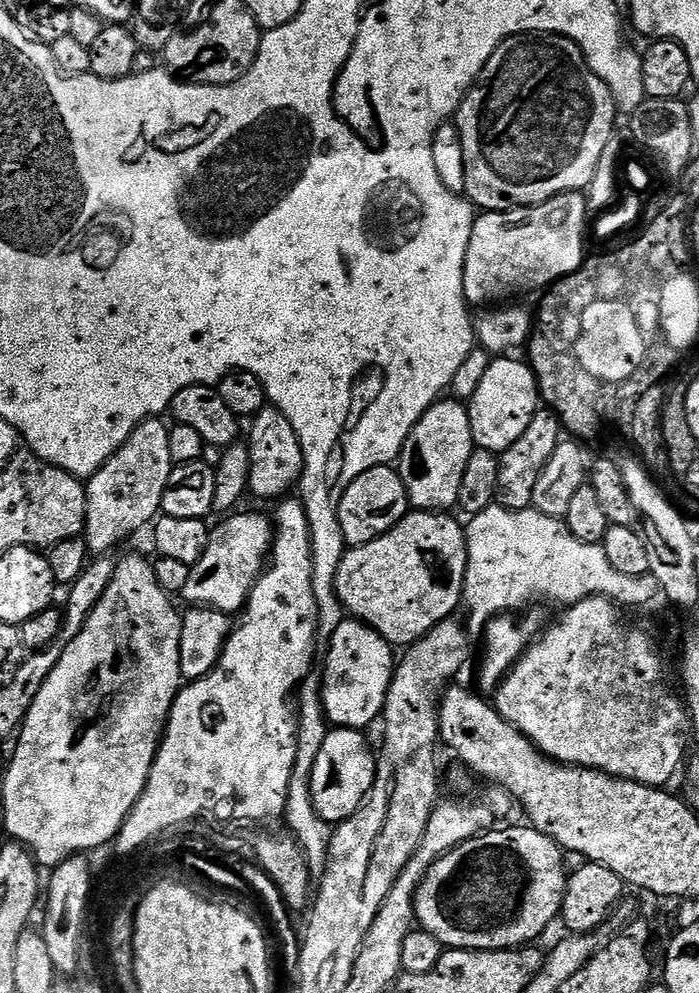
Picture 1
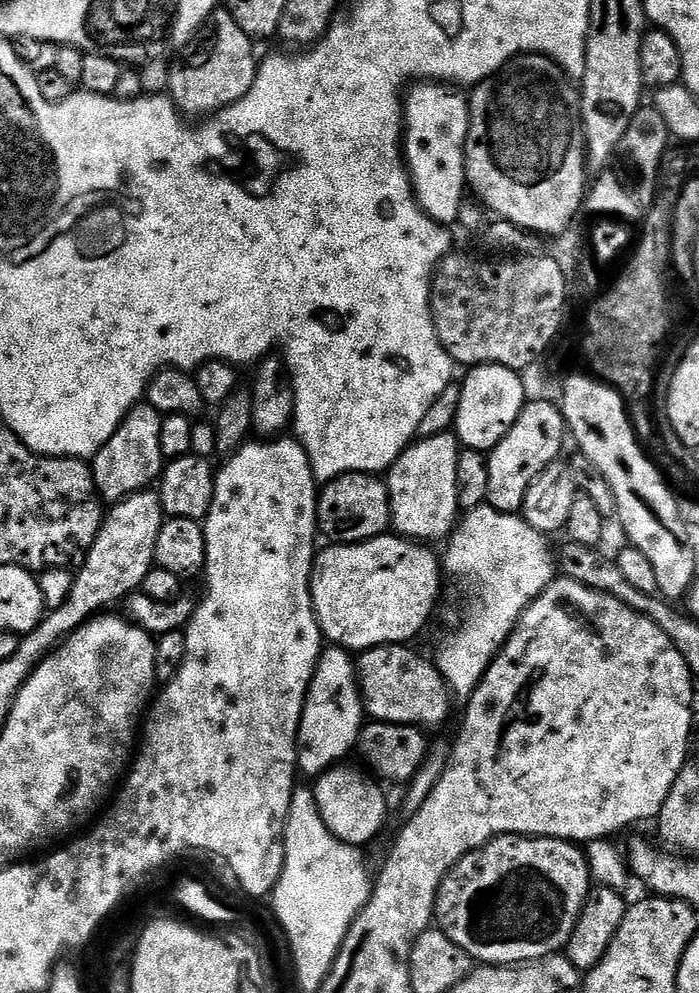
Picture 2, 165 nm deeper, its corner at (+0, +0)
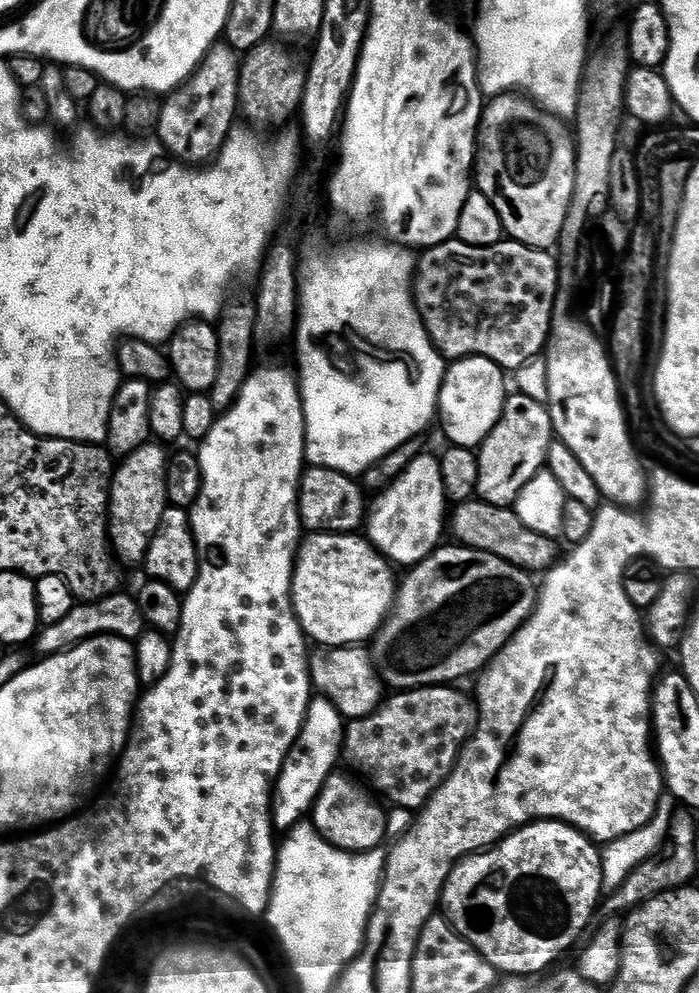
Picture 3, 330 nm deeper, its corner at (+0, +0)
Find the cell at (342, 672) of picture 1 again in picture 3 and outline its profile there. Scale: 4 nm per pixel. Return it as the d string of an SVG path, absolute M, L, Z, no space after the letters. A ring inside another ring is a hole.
M317 695L308 704L308 713L294 746L284 759L284 768L274 785L274 824L287 830L301 823L316 807L322 786L337 771L344 751L345 717L325 696Z

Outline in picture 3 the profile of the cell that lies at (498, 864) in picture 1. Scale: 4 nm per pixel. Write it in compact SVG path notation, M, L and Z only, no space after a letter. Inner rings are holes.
M538 820L530 824L524 825L523 828L507 835L504 837L503 840L500 841L499 844L481 852L481 853L473 853L471 856L465 856L463 860L460 861L459 864L456 865L454 871L448 875L448 880L444 884L444 891L442 893L442 908L443 911L446 913L448 921L452 923L452 927L455 928L458 935L462 938L466 938L471 942L475 948L483 954L483 956L492 963L492 965L496 968L499 973L503 975L511 975L511 976L538 976L542 973L545 973L550 967L553 967L553 964L564 952L568 951L580 938L587 933L587 926L588 923L592 920L592 915L595 914L596 908L598 912L598 905L601 903L602 900L602 893L604 892L604 879L602 878L602 866L600 865L600 853L601 849L597 847L595 843L589 837L585 836L584 833L578 831L576 828L573 828L571 824L564 824L560 820Z

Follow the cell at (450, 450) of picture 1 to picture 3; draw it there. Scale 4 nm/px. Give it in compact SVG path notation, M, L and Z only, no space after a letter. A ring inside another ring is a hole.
M430 455L414 458L404 472L377 495L381 496L374 500L366 521L367 539L396 566L421 564L430 553L441 547L443 540L440 539L444 532L446 536L446 513L450 501L442 486L439 459Z

